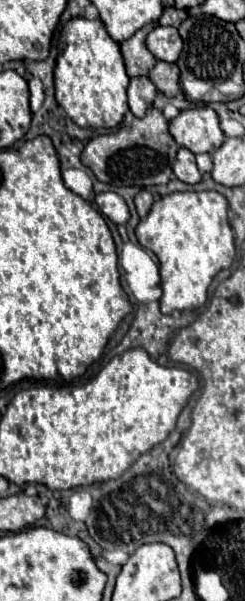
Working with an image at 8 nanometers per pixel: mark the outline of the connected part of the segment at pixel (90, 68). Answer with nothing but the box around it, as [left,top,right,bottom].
[55,17,129,129]

